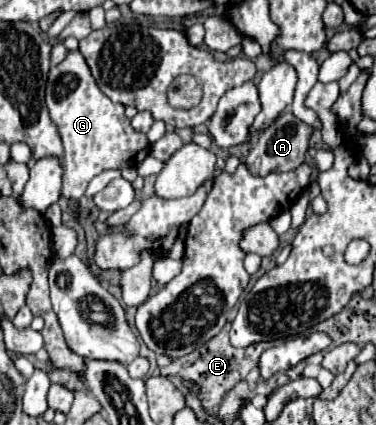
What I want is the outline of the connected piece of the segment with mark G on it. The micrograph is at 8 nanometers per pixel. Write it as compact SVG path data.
M69 51L67 57L51 67L47 77L45 101L51 121L57 125L59 137L65 147L63 157L63 195L67 199L79 199L85 193L87 183L107 169L137 167L149 153L149 139L133 131L125 117L125 107L113 103L103 95L91 77L91 71L79 51Z

